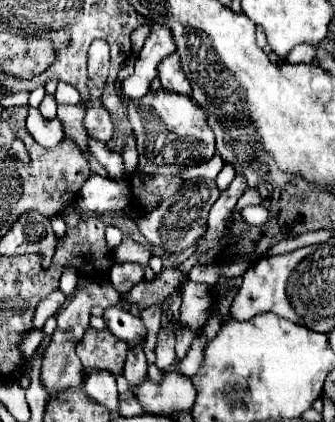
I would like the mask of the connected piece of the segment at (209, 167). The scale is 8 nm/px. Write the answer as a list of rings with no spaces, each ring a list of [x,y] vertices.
[[[216,155],[212,161],[202,163],[202,165],[194,165],[192,169],[182,171],[180,175],[182,175],[184,179],[198,179],[198,177],[210,177],[210,179],[216,179],[216,175],[220,173],[222,167],[224,167],[224,159],[222,159],[220,155]]]

